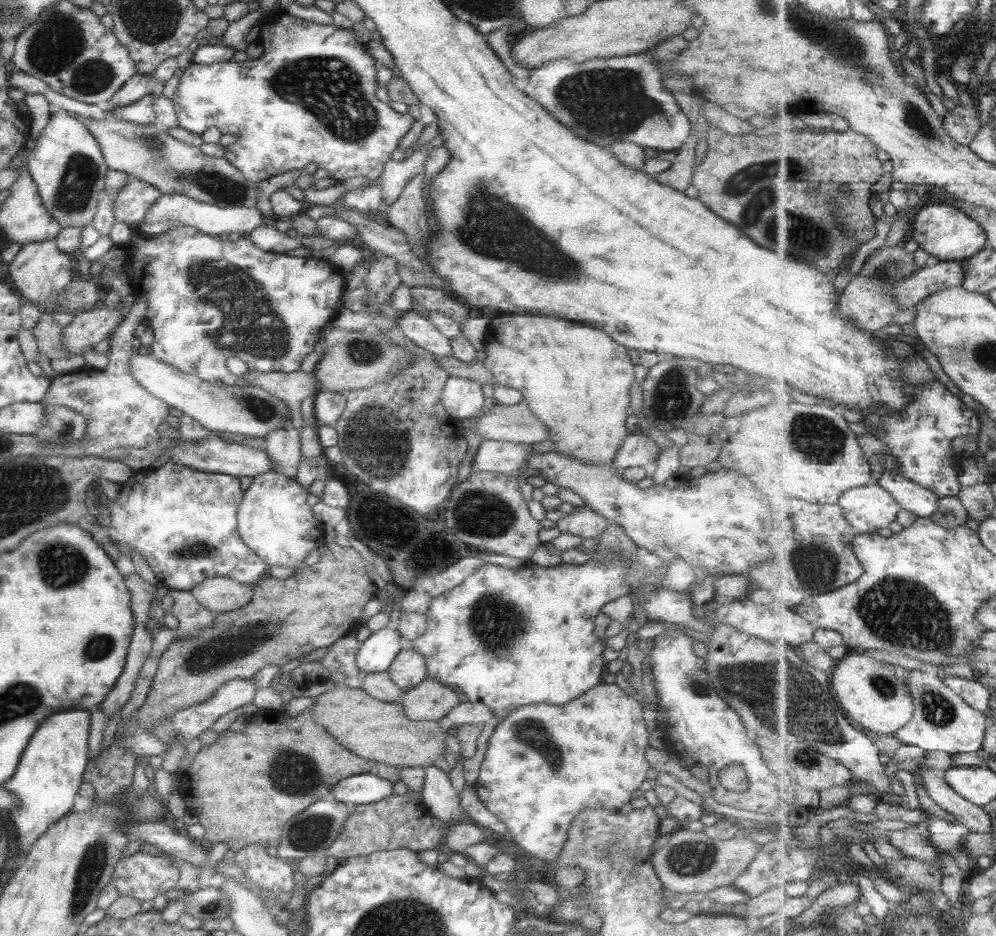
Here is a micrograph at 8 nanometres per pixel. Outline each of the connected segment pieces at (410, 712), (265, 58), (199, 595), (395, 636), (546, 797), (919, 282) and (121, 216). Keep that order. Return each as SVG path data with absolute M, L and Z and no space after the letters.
M425 678L401 694L399 703L404 715L412 721L438 721L459 703L458 694L439 681Z
M283 12L275 13L271 20L263 23L258 41L263 47L261 57L248 59L248 61L241 63L241 65L231 61L213 62L206 65L192 63L181 71L177 90L175 90L175 94L170 99L175 109L176 126L198 135L206 128L217 127L221 134L235 136L233 143L224 147L224 159L249 182L259 183L261 180L271 178L271 176L283 174L287 170L303 170L307 164L315 164L317 168L327 170L329 176L335 182L354 176L363 176L363 178L367 178L369 185L374 184L381 174L383 165L389 160L389 155L397 148L401 137L405 136L407 130L411 128L413 119L409 113L401 114L395 112L388 104L379 102L375 98L376 70L374 65L375 60L370 55L371 51L364 44L355 40L352 30L335 28L333 25L322 26L321 24L312 24Z
M214 577L203 580L189 592L203 608L218 614L247 604L252 597L252 585L243 585L224 577Z
M386 626L377 632L371 632L364 641L360 641L355 655L355 666L362 674L386 671L399 649L399 633Z
M603 683L599 686L594 686L591 690L587 690L587 692L580 694L577 698L573 698L567 702L567 704L561 706L551 706L547 703L520 706L519 708L513 709L509 714L506 714L503 720L497 723L495 728L493 728L493 732L491 732L491 736L489 736L489 740L486 742L485 753L483 754L476 781L472 787L477 795L477 800L479 800L479 802L487 808L487 811L499 822L505 825L507 836L509 836L513 846L519 846L519 849L521 848L521 850L524 850L527 854L531 854L531 856L543 862L549 862L557 856L559 849L563 846L570 820L573 819L579 811L583 809L607 809L610 811L617 811L625 802L629 802L631 792L637 790L641 782L646 779L645 772L650 768L648 762L643 757L645 748L649 747L647 743L650 734L649 729L649 726L642 717L641 704L623 693L615 683Z
M941 260L935 265L920 268L918 272L903 280L898 280L892 293L904 309L911 308L938 290L948 286L962 286L966 278L964 261Z
M132 178L124 184L114 198L112 213L117 222L140 224L147 209L161 194L156 187Z

